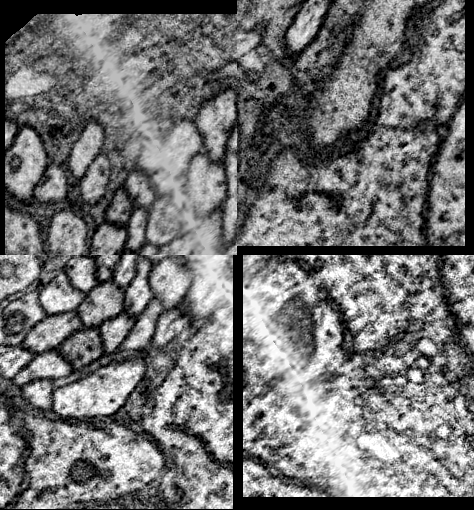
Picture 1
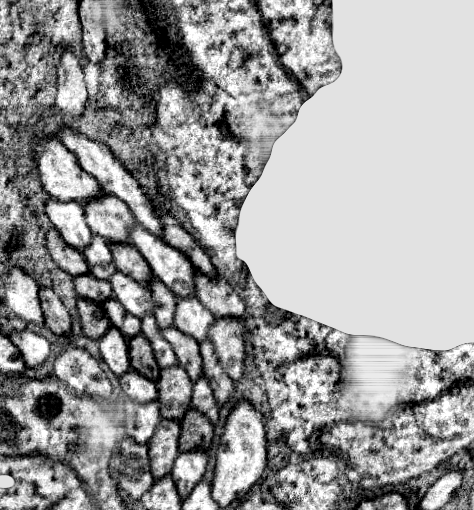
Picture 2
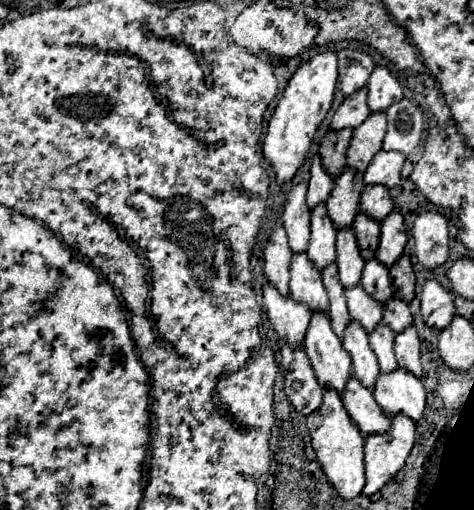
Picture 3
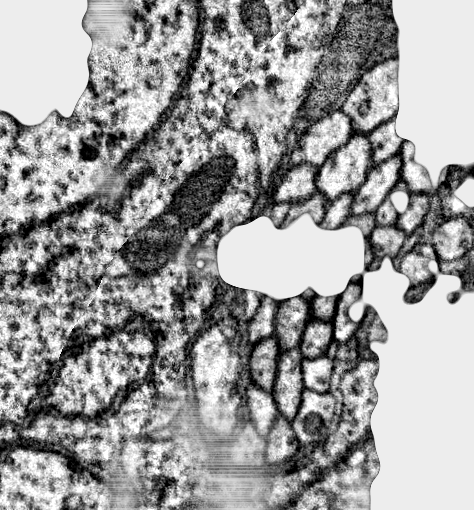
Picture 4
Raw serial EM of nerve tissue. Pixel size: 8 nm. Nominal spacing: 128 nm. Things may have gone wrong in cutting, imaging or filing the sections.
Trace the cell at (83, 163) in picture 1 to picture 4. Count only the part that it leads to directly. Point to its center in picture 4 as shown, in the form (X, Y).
(454, 237)

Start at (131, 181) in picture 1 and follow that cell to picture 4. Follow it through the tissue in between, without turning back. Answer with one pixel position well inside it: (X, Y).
(387, 242)

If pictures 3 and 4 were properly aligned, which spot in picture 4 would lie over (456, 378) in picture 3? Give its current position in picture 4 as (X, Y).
(458, 215)

